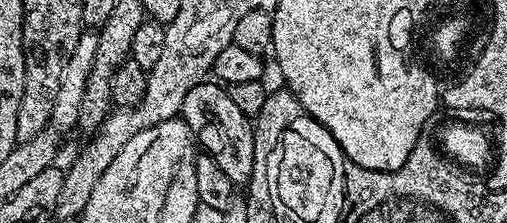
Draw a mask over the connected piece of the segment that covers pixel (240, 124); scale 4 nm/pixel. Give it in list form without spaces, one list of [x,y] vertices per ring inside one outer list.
[[[208,79],[193,87],[185,95],[181,120],[191,129],[202,152],[217,159],[217,167],[229,175],[232,186],[246,186],[253,175],[253,143],[255,131],[252,122],[233,104],[230,92],[222,84]]]

